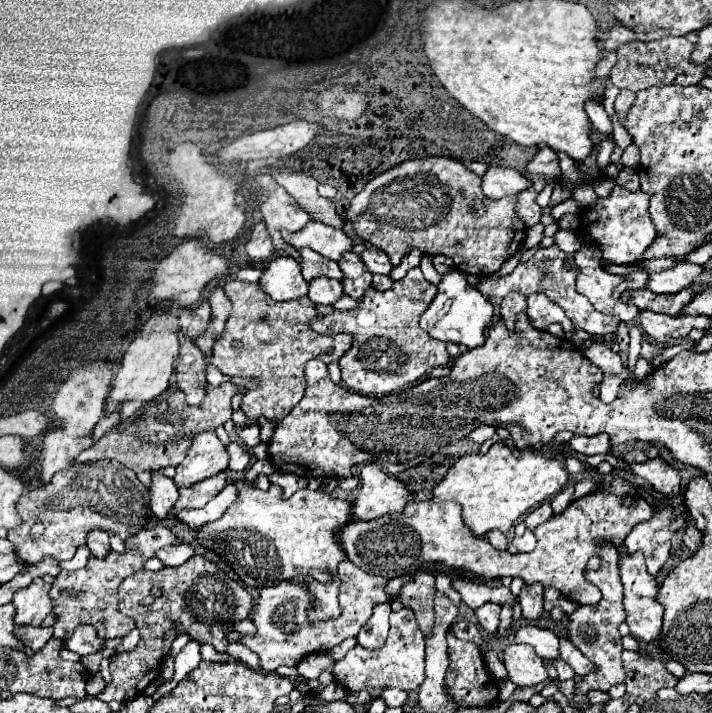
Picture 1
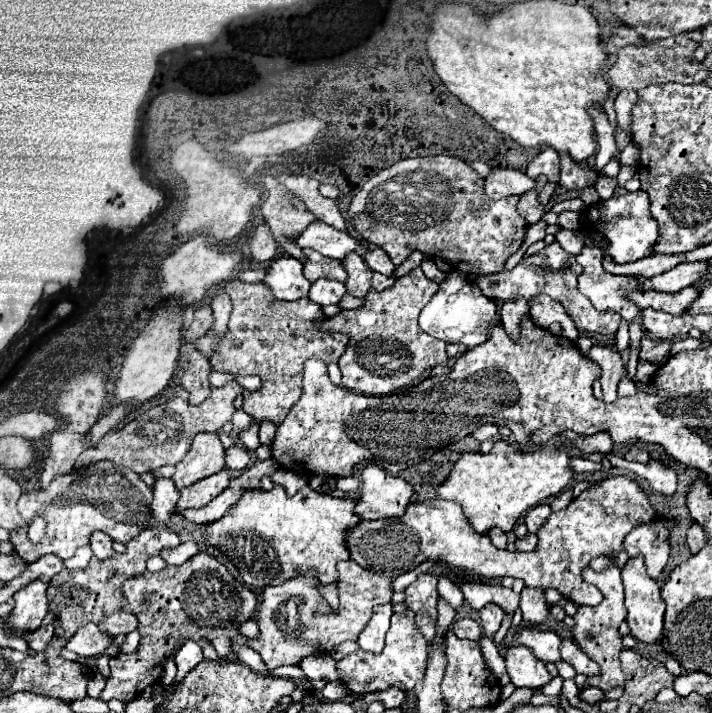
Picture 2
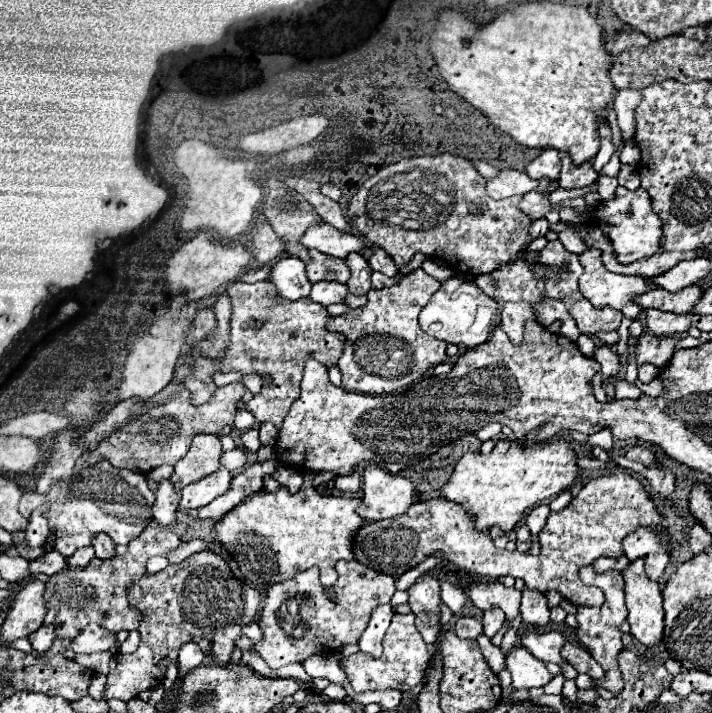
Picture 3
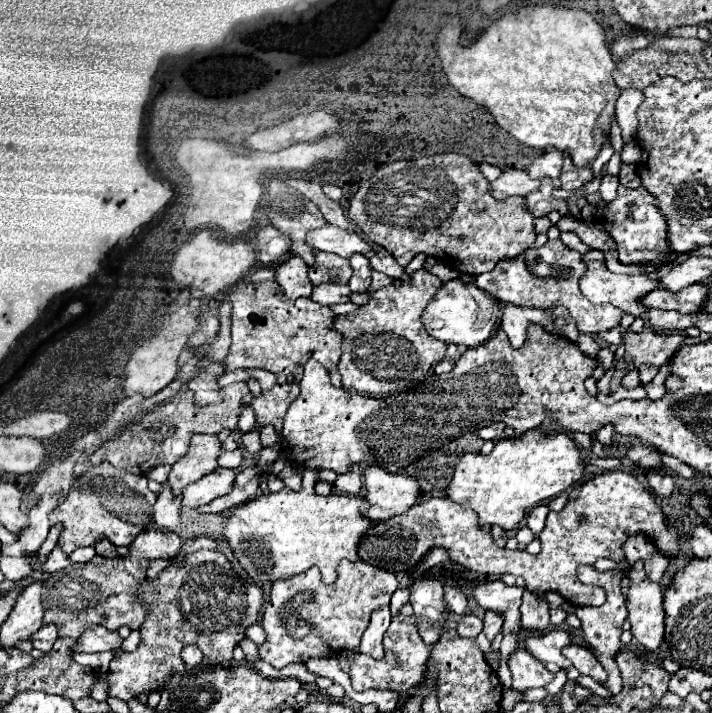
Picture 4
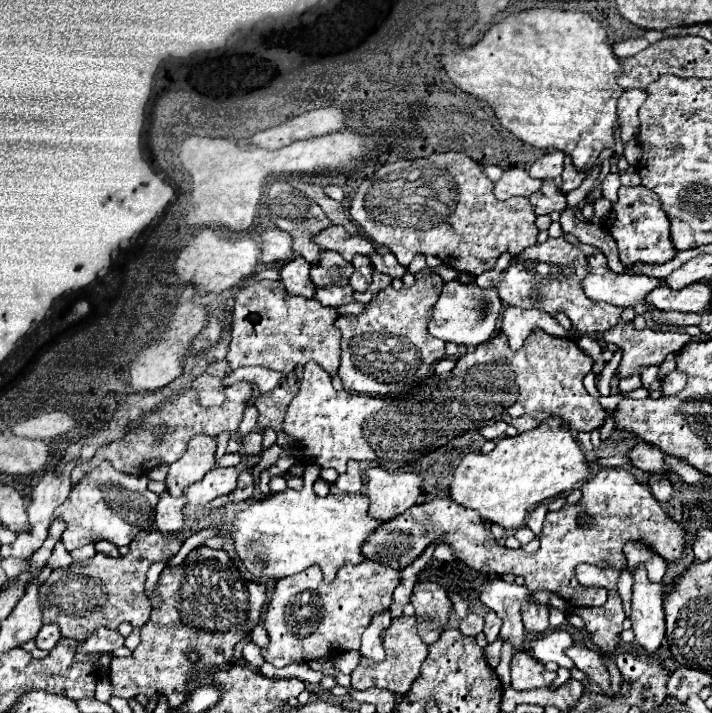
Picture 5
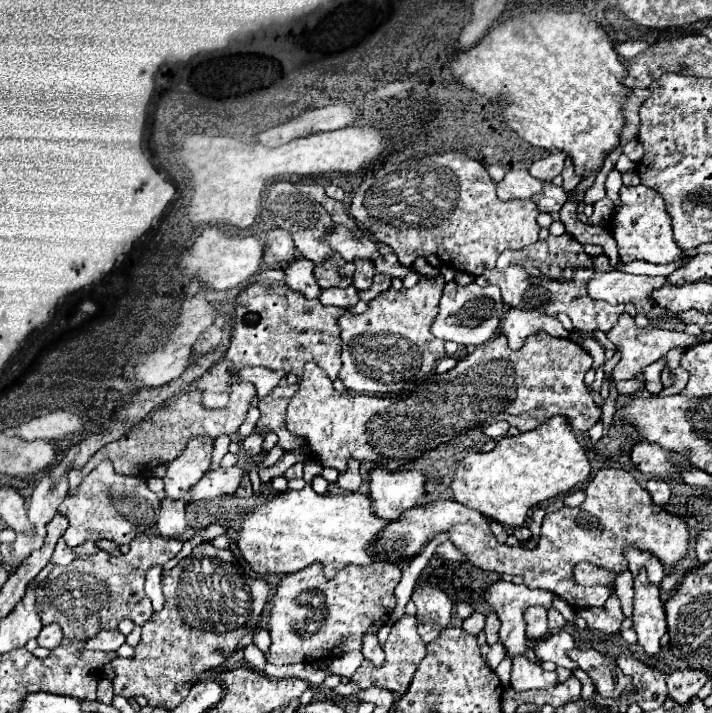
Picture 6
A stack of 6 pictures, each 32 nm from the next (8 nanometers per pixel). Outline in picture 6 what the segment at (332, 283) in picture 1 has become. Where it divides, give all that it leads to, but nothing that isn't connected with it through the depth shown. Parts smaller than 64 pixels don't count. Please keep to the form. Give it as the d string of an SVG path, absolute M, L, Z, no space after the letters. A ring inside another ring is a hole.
M348 286L348 288L328 288L322 290L320 298L318 298L324 306L342 306L342 308L352 308L356 306L358 298L358 290Z

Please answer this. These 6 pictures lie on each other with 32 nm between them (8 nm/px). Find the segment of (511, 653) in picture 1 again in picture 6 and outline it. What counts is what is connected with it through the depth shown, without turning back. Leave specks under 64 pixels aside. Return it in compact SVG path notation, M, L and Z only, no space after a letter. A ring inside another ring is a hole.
M516 656L512 660L512 688L516 692L526 690L548 690L558 686L558 674L546 672L540 664L526 660L526 656Z

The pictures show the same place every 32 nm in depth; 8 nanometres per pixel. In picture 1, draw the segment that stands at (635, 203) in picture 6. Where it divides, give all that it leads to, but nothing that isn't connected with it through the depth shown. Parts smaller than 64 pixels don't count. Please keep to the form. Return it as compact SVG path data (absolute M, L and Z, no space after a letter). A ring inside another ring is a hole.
M614 186L612 194L604 200L600 198L594 206L590 206L586 216L588 218L582 230L584 238L598 244L598 248L602 248L602 262L632 264L656 240L656 226L648 214L648 196L642 190L628 192L622 186Z

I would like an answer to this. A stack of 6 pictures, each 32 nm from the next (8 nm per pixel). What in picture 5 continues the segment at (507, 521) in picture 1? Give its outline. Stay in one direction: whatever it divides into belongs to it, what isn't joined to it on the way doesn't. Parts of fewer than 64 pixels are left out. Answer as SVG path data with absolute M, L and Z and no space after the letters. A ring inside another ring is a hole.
M554 416L540 424L538 428L518 434L514 438L500 438L496 448L488 454L466 454L454 472L454 480L450 484L450 498L466 508L474 508L486 522L500 524L502 528L520 528L526 514L540 502L552 500L564 492L576 488L576 484L584 482L590 472L590 466L582 454L578 440L572 436L570 428Z

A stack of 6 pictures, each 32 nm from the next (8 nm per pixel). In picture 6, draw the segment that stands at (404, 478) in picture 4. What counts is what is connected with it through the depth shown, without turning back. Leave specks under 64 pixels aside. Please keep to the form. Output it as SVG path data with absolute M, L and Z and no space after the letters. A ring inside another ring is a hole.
M370 470L370 498L378 516L398 520L426 496L426 478L416 470Z

